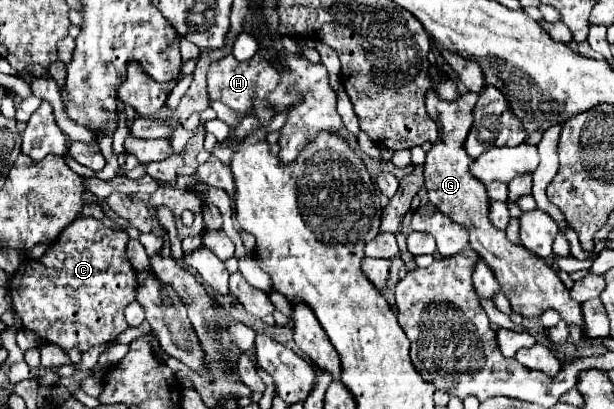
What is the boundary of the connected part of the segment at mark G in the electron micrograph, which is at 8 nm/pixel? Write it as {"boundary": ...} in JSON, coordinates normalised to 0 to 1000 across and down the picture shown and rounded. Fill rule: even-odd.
{"boundary":[[[705,222],[695,227],[695,276],[715,306],[715,340],[695,369],[692,413],[689,413],[699,496],[705,496],[712,511],[718,511],[718,521],[725,521],[728,531],[735,531],[764,565],[764,599],[800,653],[809,687],[816,692],[816,711],[829,731],[832,756],[839,765],[858,775],[858,770],[878,770],[891,756],[904,756],[923,795],[940,795],[946,809],[953,809],[946,746],[940,746],[940,736],[927,726],[927,711],[914,692],[907,658],[888,633],[868,628],[868,619],[862,619],[855,604],[836,599],[822,579],[822,565],[813,565],[796,545],[793,531],[796,482],[790,472],[790,452],[777,447],[777,438],[764,423],[764,403],[770,399],[770,389],[764,389],[754,359],[757,325],[764,325],[764,306],[770,291],[767,271],[777,257],[777,242],[780,242],[777,227],[761,227],[748,247],[731,252],[731,247],[718,247]]]}

